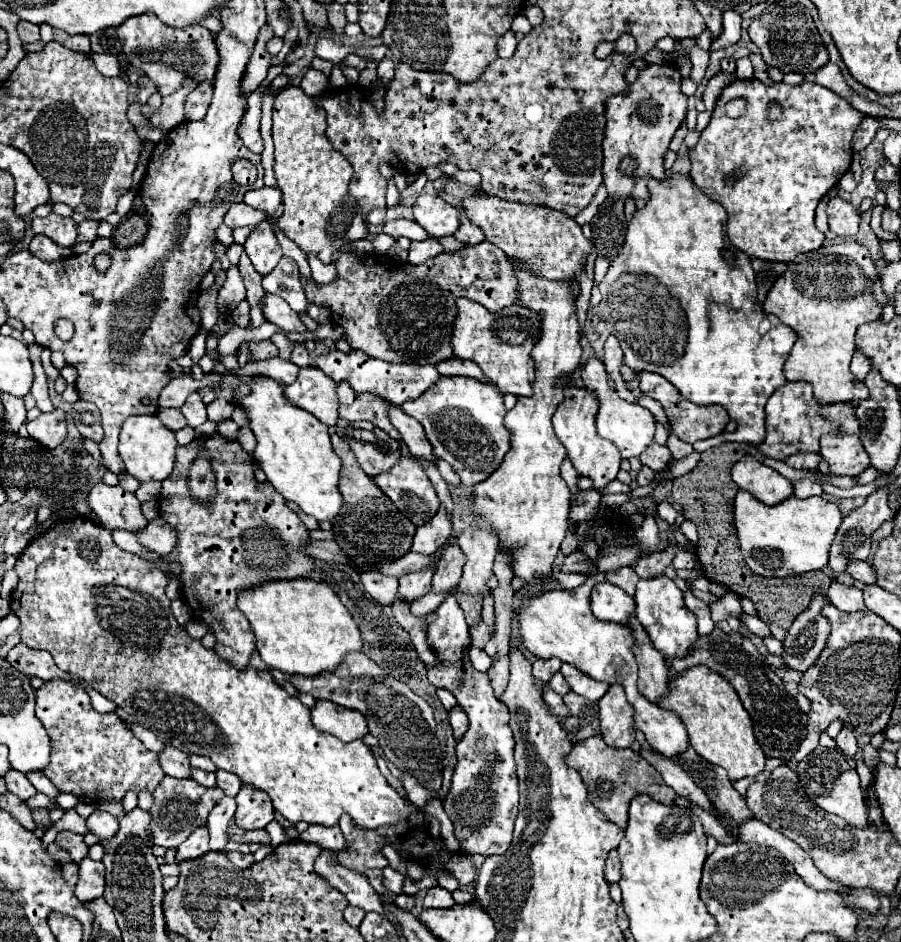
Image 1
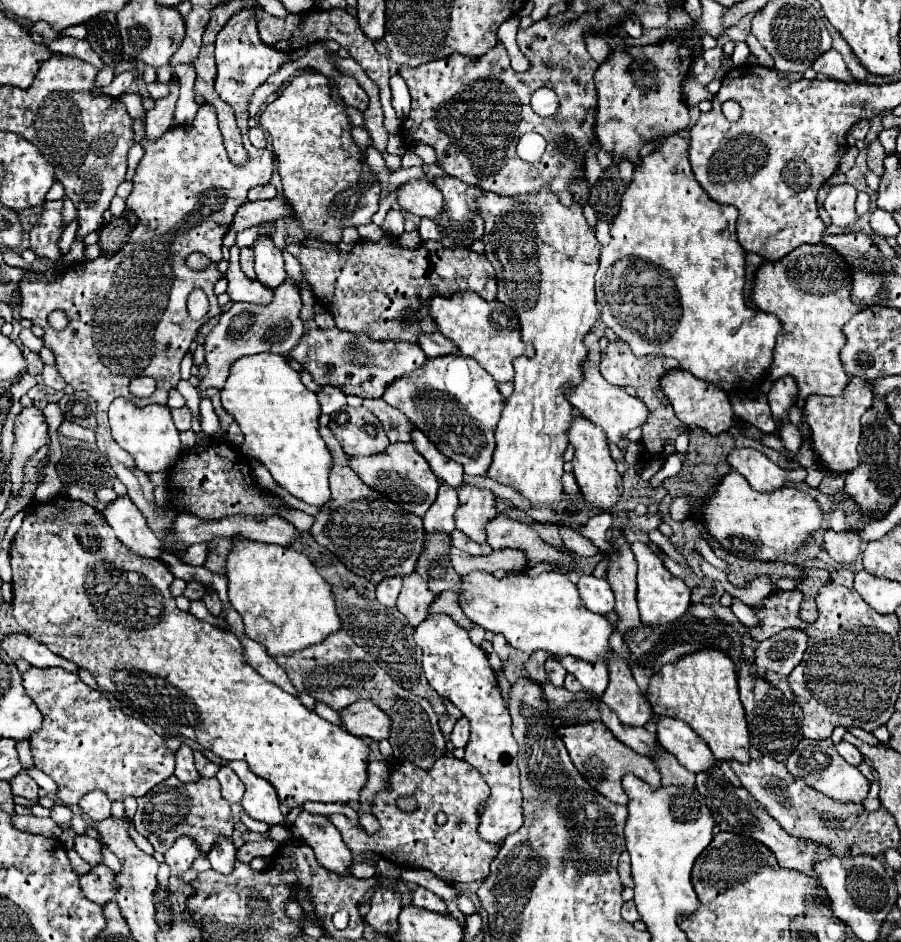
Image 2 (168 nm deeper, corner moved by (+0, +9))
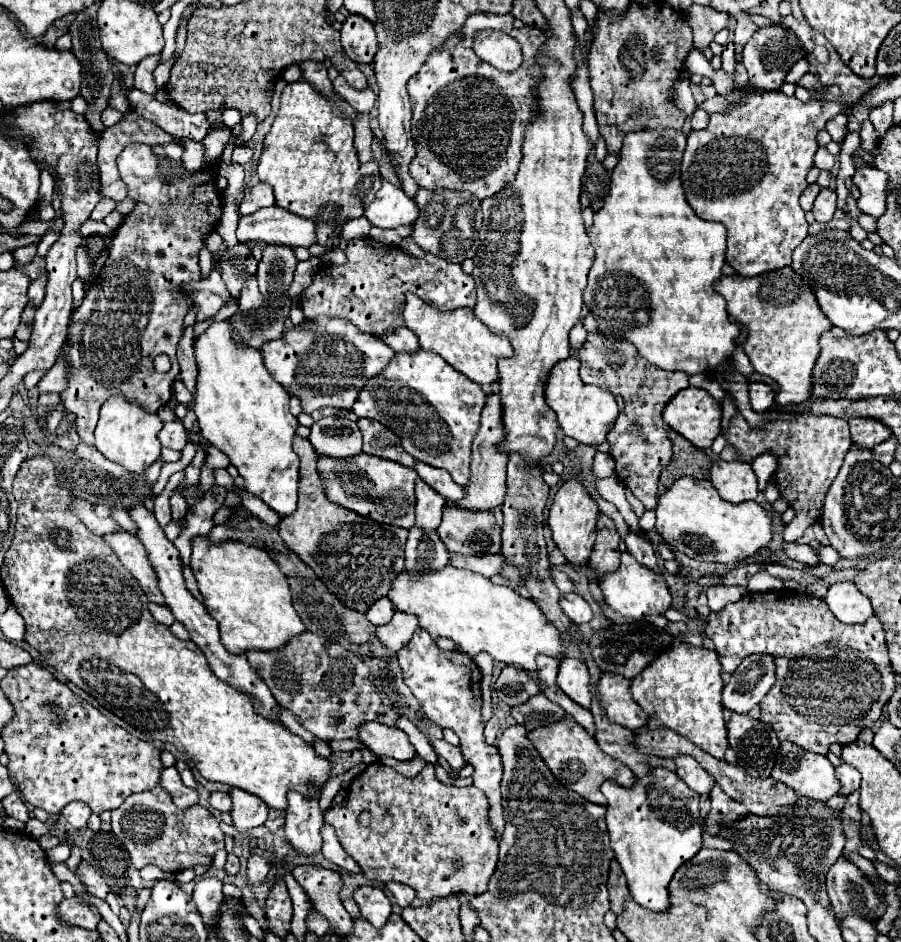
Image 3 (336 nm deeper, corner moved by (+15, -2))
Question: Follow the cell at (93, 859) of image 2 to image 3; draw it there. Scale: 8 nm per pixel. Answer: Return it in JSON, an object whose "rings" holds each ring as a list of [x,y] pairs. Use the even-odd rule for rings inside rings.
{"rings":[[[82,861],[82,863],[78,865],[76,875],[80,877],[82,885],[88,889],[90,895],[94,895],[94,897],[98,897],[98,899],[106,899],[106,895],[110,893],[110,887],[108,887],[108,883],[104,881],[104,877],[102,877],[98,871],[94,871],[86,861]]]}

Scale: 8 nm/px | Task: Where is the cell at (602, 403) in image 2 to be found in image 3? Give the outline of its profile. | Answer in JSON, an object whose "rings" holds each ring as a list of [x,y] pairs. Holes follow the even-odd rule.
{"rings":[[[578,321],[570,331],[570,347],[572,347],[570,357],[566,361],[556,363],[550,369],[548,379],[546,379],[544,397],[546,397],[548,407],[556,413],[558,425],[564,431],[564,435],[568,435],[580,443],[586,443],[586,445],[596,445],[596,443],[606,441],[606,429],[618,417],[618,405],[616,405],[614,395],[610,395],[608,391],[604,391],[596,385],[586,385],[580,381],[580,377],[578,377],[580,361],[576,359],[576,353],[580,349],[580,345],[584,343],[584,339],[586,339],[586,327],[582,321]]]}

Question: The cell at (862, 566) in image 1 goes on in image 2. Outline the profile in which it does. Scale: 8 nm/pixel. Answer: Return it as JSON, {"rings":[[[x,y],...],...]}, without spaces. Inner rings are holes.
{"rings":[[[827,530],[823,540],[825,540],[823,546],[825,546],[827,554],[835,562],[851,564],[851,562],[857,560],[859,550],[861,550],[861,534],[859,534],[859,530],[849,530],[849,532]]]}

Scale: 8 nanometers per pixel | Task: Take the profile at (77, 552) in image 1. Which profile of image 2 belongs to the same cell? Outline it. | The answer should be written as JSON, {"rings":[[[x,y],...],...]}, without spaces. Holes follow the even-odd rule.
{"rings":[[[57,496],[57,498],[53,498],[45,504],[31,502],[27,512],[25,512],[23,526],[19,528],[17,536],[13,538],[13,544],[11,544],[11,550],[9,550],[11,566],[13,566],[13,580],[11,580],[11,586],[13,586],[13,616],[25,628],[25,632],[33,640],[39,640],[39,642],[47,644],[47,648],[51,652],[61,654],[63,658],[73,660],[79,668],[85,668],[87,672],[91,672],[91,676],[97,680],[97,684],[103,692],[107,692],[115,700],[119,700],[123,704],[123,708],[131,712],[131,716],[147,722],[159,736],[183,736],[183,738],[193,740],[201,748],[211,750],[215,756],[219,756],[223,760],[245,760],[249,764],[251,772],[265,778],[277,790],[277,796],[279,796],[281,804],[285,804],[289,808],[301,808],[307,800],[325,802],[325,804],[331,804],[331,802],[343,802],[343,804],[359,802],[361,800],[361,790],[367,784],[367,766],[369,766],[369,754],[371,754],[369,744],[363,738],[349,734],[341,726],[323,720],[313,710],[303,706],[297,696],[287,694],[279,686],[267,682],[245,660],[243,644],[239,642],[239,638],[235,634],[231,634],[227,630],[221,630],[221,628],[217,628],[209,622],[203,622],[203,620],[195,618],[191,612],[181,612],[175,606],[175,598],[169,592],[169,586],[173,582],[173,574],[163,564],[163,560],[147,560],[139,554],[131,552],[131,548],[123,546],[121,540],[115,536],[115,532],[111,532],[111,528],[105,520],[103,522],[85,522],[79,516],[103,516],[103,514],[97,514],[97,510],[93,510],[85,502],[71,500],[67,496]]]}

